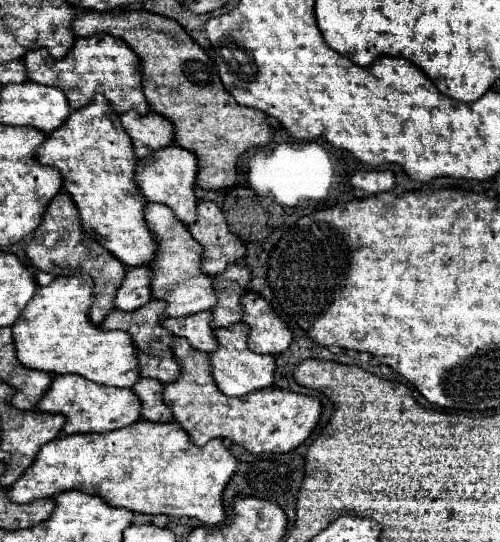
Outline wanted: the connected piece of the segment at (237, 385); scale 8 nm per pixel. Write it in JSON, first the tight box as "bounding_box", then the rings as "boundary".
{"bounding_box":[211,323,275,397],"boundary":[[[235,323],[233,327],[217,329],[219,349],[213,351],[211,355],[213,379],[219,385],[219,391],[223,391],[229,397],[243,397],[257,389],[271,387],[275,379],[275,357],[253,353],[247,345],[247,339],[249,339],[249,325],[245,323]]]}

